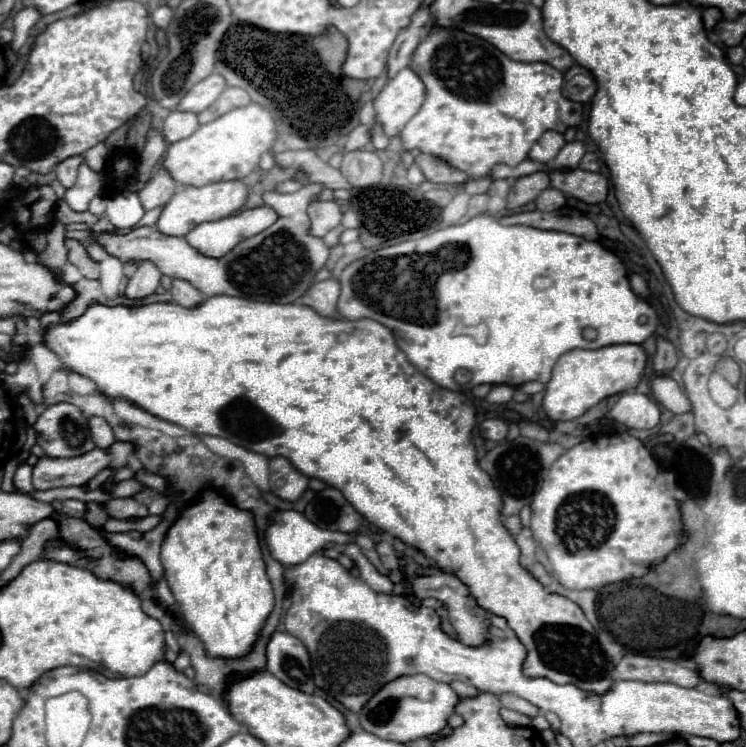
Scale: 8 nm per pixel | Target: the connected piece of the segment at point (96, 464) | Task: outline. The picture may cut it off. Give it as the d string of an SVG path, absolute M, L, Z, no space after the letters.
M114 442L108 450L94 448L78 458L50 458L44 456L34 464L32 482L36 490L50 490L58 486L84 486L102 468L126 466L126 456L132 452L132 444Z

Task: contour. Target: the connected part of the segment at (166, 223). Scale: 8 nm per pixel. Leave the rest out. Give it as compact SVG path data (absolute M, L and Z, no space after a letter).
M240 180L214 182L214 184L206 184L202 188L186 186L178 194L174 194L174 198L164 206L164 210L156 222L156 228L166 236L186 236L200 222L220 220L220 218L226 218L226 216L238 212L246 202L246 194L248 194L248 190Z

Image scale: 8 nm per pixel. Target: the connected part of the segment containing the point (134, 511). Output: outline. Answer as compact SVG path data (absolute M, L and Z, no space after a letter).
M114 498L114 500L108 500L104 508L112 518L118 518L118 520L148 516L148 508L138 504L134 498Z

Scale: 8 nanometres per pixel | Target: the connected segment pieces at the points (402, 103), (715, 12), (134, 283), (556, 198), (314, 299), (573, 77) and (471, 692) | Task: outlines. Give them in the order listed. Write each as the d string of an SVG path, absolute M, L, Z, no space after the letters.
M404 68L394 78L390 78L374 98L374 120L384 128L384 134L388 138L394 138L402 132L404 124L418 112L422 102L422 80L410 68Z
M704 8L704 12L702 12L702 20L704 20L704 28L706 28L706 32L710 32L720 20L722 20L722 12L718 10L718 8Z
M140 262L136 274L130 278L130 282L126 286L126 298L142 300L142 298L154 294L160 284L160 278L162 278L162 274L152 262Z
M546 188L538 198L536 198L536 208L540 212L552 212L552 210L558 210L562 208L566 202L566 196L556 190L556 188Z
M328 278L324 282L316 282L308 288L308 292L300 298L302 304L314 308L322 316L336 316L336 302L340 296L340 284L334 278Z
M572 66L564 74L564 96L574 102L590 102L596 94L596 80L592 74L582 66Z
M452 680L450 682L450 688L458 694L458 696L476 696L478 694L478 690L476 688L472 688L472 686L468 686L468 684L464 684L464 682L458 682L458 680Z

